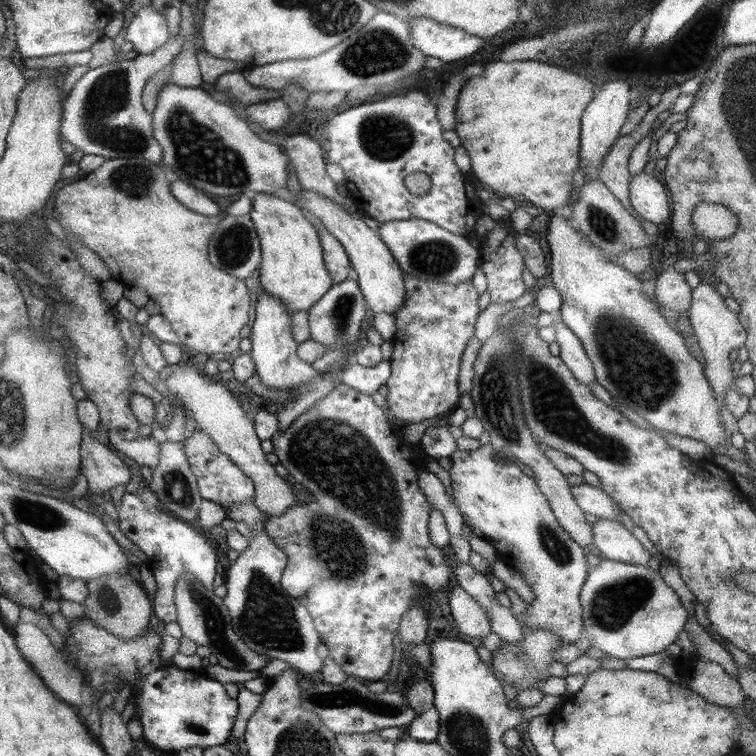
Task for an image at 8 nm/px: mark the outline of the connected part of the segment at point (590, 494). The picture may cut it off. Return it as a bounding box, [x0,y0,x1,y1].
[569,483,620,521]

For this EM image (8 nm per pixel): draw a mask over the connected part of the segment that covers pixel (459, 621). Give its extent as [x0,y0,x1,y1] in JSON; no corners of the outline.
[447,586,490,638]

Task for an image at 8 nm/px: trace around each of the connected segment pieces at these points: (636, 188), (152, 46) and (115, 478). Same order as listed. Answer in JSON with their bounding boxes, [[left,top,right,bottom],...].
[[628,175,670,225],[124,4,168,54],[80,430,129,500]]

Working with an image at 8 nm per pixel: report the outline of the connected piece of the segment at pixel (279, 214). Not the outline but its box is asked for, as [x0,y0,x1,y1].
[249,194,331,313]

